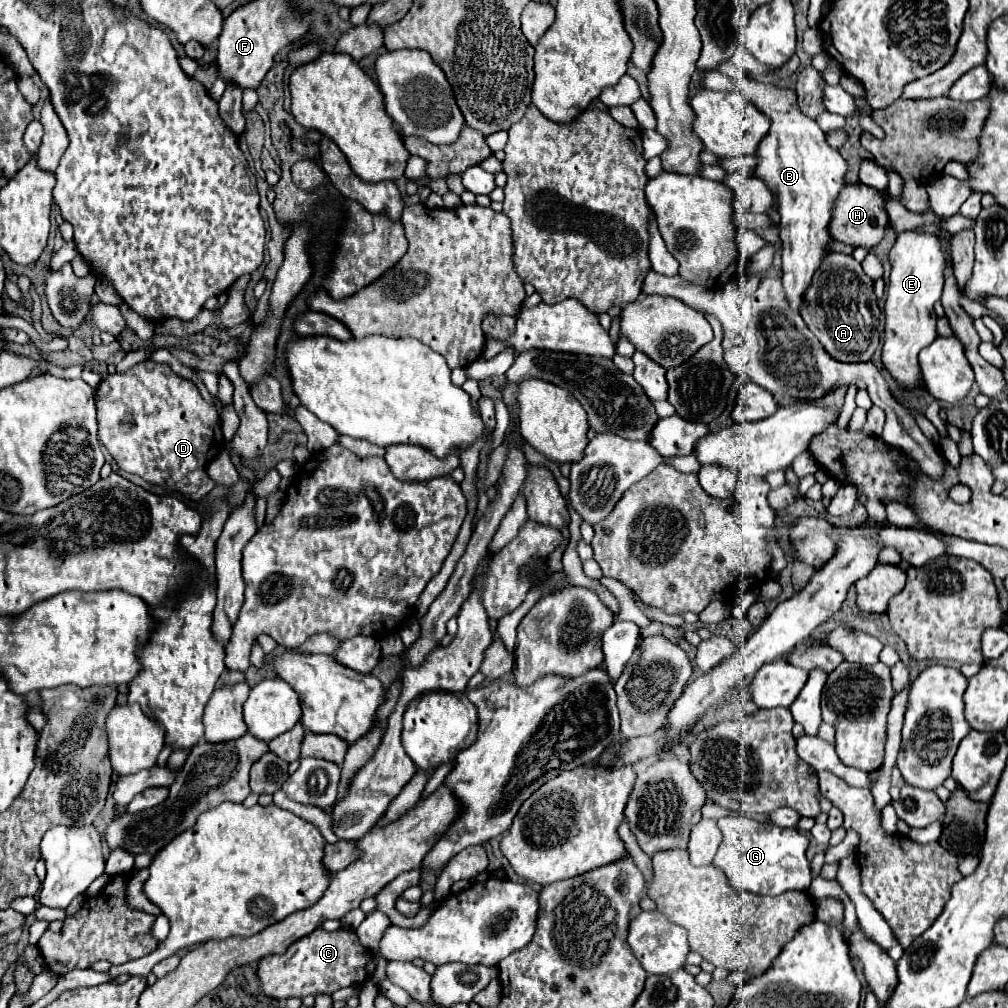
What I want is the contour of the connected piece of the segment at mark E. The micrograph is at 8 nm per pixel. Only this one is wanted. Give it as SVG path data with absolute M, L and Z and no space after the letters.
M910 229L898 233L890 251L890 289L886 297L886 343L882 361L886 369L904 385L916 387L920 379L918 353L936 339L936 313L934 303L940 301L944 287L946 261L942 255L940 239L934 233Z

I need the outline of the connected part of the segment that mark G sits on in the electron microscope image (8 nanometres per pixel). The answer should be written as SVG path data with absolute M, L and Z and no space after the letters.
M726 815L718 819L722 831L722 843L714 857L732 887L744 893L756 895L780 895L788 889L808 889L812 875L806 859L810 839L794 827L778 827L772 823L760 823L740 815Z

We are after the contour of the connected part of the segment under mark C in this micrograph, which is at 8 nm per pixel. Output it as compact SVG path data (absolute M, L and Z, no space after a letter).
M318 927L316 931L312 931L310 935L302 937L300 941L296 941L294 945L288 947L286 953L282 955L266 955L258 961L258 979L260 979L260 989L264 995L272 997L272 999L288 999L288 997L306 997L306 995L318 995L318 993L334 993L336 989L348 987L348 985L362 985L366 981L366 971L364 965L370 961L372 953L360 945L358 937L354 931L350 929L338 929L338 931L324 931L322 927Z

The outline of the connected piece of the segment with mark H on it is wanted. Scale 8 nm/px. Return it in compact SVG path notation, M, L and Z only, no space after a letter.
M864 183L846 185L838 197L838 205L834 205L834 221L830 221L830 233L834 241L842 241L846 245L864 247L864 249L874 249L884 239L884 231L888 225L886 199L890 199L888 193L872 189L870 185Z

